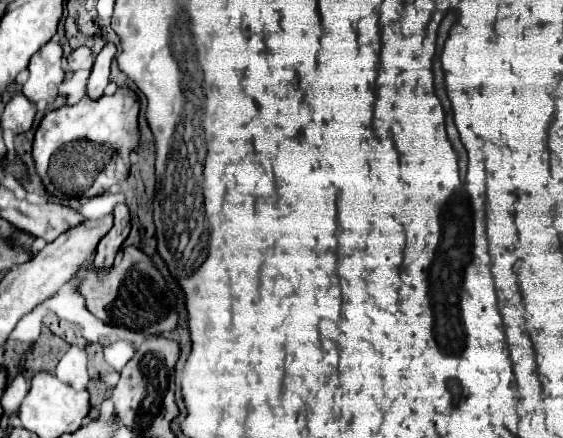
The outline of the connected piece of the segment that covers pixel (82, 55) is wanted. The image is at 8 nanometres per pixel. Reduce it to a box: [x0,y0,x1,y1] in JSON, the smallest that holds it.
[67,46,95,70]

